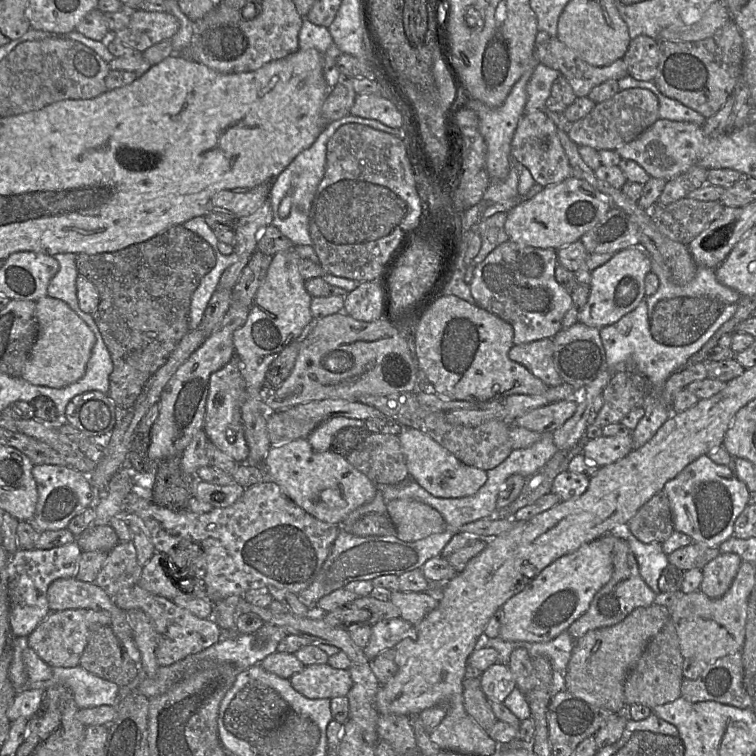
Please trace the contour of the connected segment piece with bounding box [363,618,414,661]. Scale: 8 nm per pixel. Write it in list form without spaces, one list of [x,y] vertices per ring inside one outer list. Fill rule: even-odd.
[[[401,618],[380,620],[371,626],[371,636],[363,649],[368,660],[374,659],[381,651],[394,648],[402,639],[412,633],[414,626]]]

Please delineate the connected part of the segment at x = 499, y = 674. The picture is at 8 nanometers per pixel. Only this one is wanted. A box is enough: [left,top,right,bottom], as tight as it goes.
[479,663,517,703]

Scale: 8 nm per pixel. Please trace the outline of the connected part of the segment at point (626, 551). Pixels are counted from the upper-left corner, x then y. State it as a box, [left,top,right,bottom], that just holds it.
[566,531,656,641]

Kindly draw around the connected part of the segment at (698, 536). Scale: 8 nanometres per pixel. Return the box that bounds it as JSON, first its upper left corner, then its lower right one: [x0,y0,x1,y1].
[663,455,750,547]

